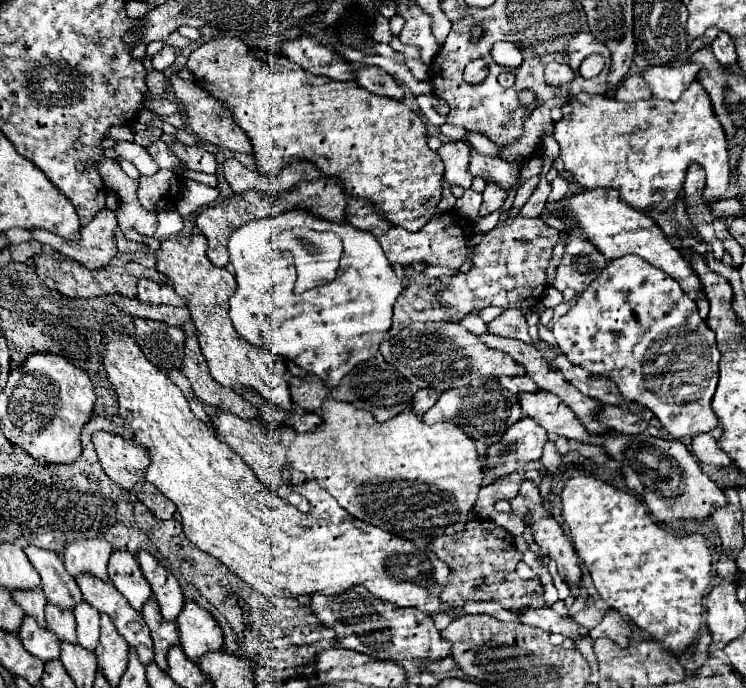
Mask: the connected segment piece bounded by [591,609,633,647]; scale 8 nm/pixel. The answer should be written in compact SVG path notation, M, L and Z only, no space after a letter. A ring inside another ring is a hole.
M611 609L601 625L597 625L593 631L591 631L591 639L599 639L599 637L609 637L611 641L615 641L619 647L629 647L631 639L633 639L633 631L631 627L621 619L621 615Z

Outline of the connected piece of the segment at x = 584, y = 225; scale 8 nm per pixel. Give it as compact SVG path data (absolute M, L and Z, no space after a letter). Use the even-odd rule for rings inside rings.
M615 189L583 191L579 195L565 199L563 203L565 203L565 209L569 211L571 221L581 231L583 239L591 241L605 255L607 261L625 257L629 253L639 255L645 261L649 261L653 267L669 273L669 277L673 277L693 301L705 297L697 273L681 257L681 253L671 245L671 241L665 237L665 233L659 229L659 225L647 213L641 213L641 211L633 209L631 205L627 205L625 201L621 201L619 191L615 191Z

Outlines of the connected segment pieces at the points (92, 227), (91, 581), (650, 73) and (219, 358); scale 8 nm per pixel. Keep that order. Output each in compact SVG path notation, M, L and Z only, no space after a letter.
M103 209L97 213L97 217L89 225L81 227L79 241L67 241L43 229L31 231L31 235L39 243L51 245L61 255L71 257L73 261L81 263L87 269L103 269L117 255L115 231L117 231L115 213L109 209Z
M79 577L77 585L87 603L97 607L101 613L111 615L117 631L131 647L137 649L141 663L147 665L153 661L153 641L143 615L127 603L127 599L113 587L113 583L99 581L97 577Z
M685 63L681 67L649 67L643 71L643 77L655 97L677 101L687 85L699 77L699 71L699 65Z
M201 233L165 239L157 249L157 271L169 279L179 297L187 299L191 321L197 329L195 333L199 339L199 347L203 357L207 359L211 377L221 387L233 391L255 391L263 395L271 405L283 411L291 411L293 405L289 397L289 373L285 361L281 357L273 357L273 353L269 353L267 349L249 345L247 341L239 339L229 319L229 297L235 291L235 277L227 269L215 267L207 259L205 251L207 239Z

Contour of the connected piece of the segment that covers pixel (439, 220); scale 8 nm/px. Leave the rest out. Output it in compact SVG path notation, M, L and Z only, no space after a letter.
M455 211L443 213L439 217L433 217L419 233L409 233L401 227L391 227L385 235L379 237L379 243L391 263L411 265L415 261L423 261L427 265L445 265L445 267L461 267L461 263L473 253L473 249L467 245L471 243L471 223L463 217L459 217Z

